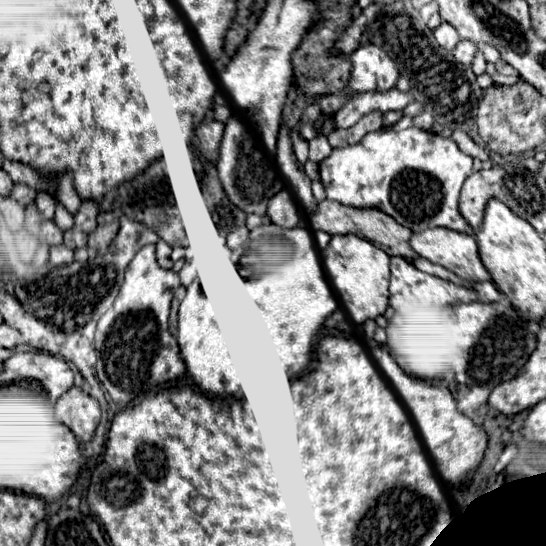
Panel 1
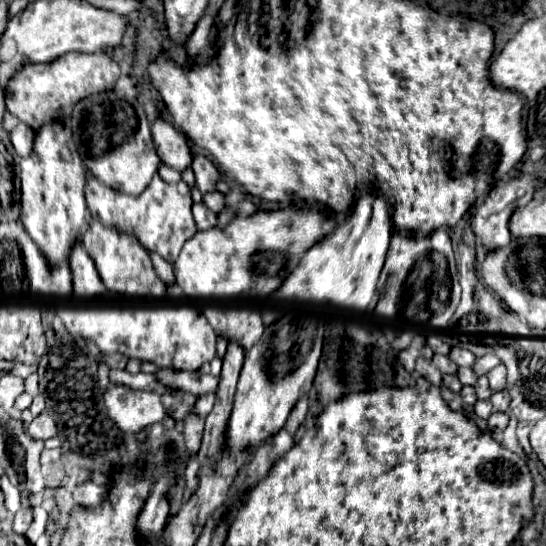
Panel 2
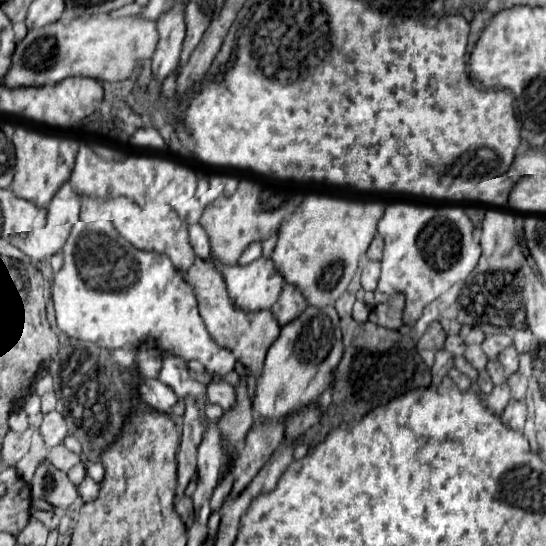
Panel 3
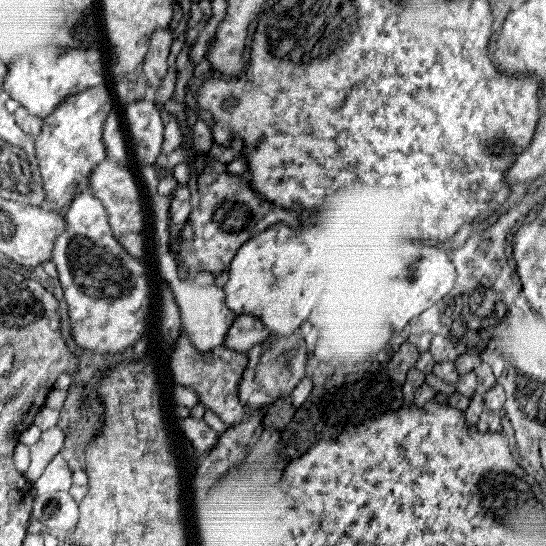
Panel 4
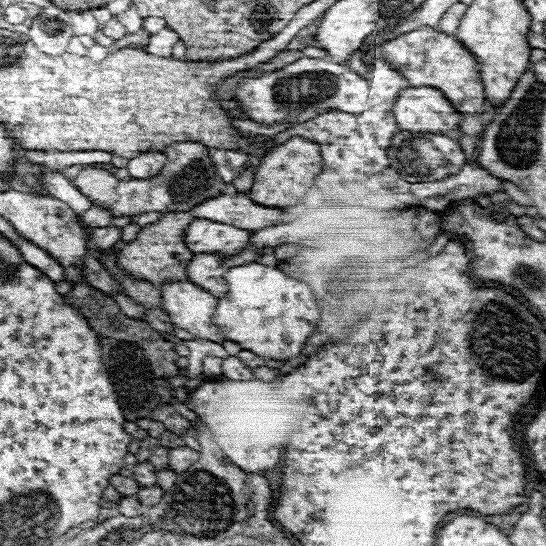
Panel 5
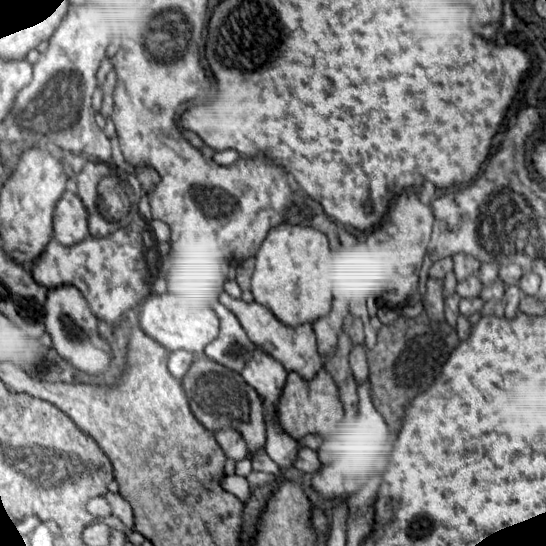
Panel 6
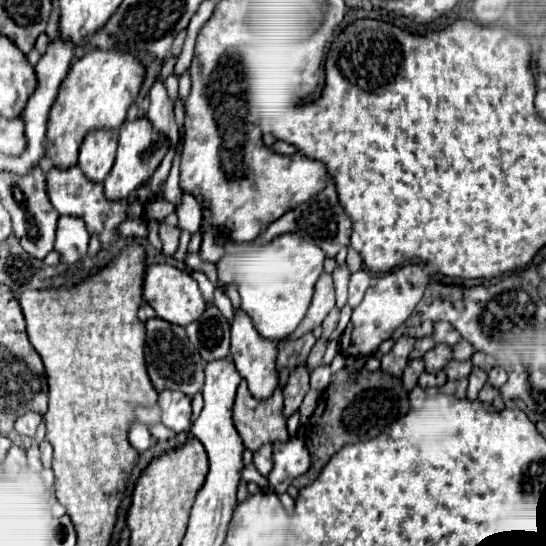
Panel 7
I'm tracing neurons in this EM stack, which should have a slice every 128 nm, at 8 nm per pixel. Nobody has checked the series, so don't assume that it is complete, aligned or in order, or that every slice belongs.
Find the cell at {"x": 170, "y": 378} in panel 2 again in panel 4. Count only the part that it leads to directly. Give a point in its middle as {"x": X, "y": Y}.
{"x": 196, "y": 431}

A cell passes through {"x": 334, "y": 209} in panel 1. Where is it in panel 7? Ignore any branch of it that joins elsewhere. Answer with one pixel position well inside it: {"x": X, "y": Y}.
{"x": 257, "y": 421}

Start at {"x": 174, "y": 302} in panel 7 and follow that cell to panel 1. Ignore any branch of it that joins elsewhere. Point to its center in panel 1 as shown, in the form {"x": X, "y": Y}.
{"x": 456, "y": 252}

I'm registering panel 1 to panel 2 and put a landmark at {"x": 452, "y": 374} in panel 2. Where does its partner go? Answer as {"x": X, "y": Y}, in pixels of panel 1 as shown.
{"x": 68, "y": 234}

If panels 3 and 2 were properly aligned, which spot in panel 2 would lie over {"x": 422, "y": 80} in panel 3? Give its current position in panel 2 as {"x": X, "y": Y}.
{"x": 447, "y": 81}

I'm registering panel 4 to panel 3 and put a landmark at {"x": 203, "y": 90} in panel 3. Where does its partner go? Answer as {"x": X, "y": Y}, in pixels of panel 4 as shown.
{"x": 202, "y": 69}

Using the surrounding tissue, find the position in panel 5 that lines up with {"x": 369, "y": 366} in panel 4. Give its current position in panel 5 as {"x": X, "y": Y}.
{"x": 171, "y": 389}

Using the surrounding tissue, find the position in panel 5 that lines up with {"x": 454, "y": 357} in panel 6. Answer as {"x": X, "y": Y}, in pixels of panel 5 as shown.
{"x": 110, "y": 405}

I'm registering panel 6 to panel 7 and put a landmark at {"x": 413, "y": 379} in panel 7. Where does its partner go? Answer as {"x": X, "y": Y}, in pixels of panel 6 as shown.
{"x": 453, "y": 316}

